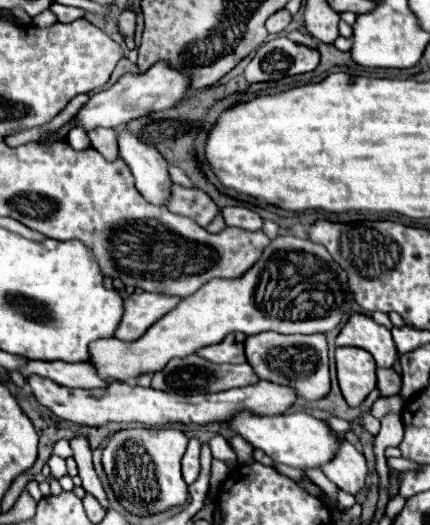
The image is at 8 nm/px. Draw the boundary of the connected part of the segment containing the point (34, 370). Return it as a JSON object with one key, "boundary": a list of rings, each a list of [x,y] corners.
{"boundary":[[[31,360],[21,374],[25,378],[39,374],[43,378],[51,378],[57,384],[63,384],[67,388],[107,388],[111,382],[117,380],[103,380],[97,372],[97,368],[91,362],[79,362],[79,364],[67,364],[67,362],[39,362]]]}

